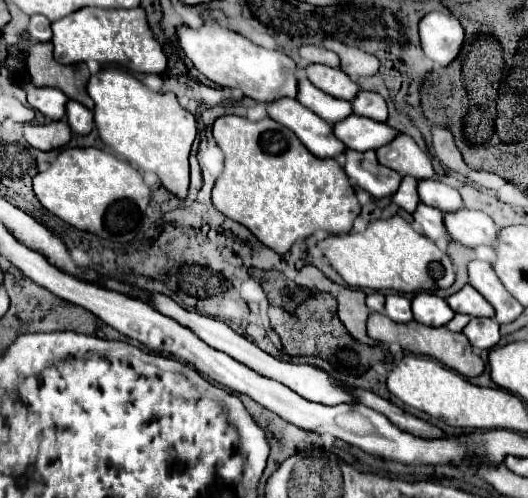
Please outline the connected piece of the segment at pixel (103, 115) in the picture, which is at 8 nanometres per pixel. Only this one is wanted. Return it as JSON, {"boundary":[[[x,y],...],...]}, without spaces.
{"boundary":[[[104,67],[88,81],[88,95],[94,101],[94,121],[102,141],[124,155],[142,171],[158,175],[162,185],[176,197],[186,199],[190,169],[188,155],[196,137],[196,119],[180,107],[174,93],[154,93],[134,75]]]}

